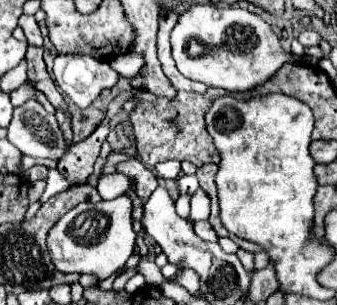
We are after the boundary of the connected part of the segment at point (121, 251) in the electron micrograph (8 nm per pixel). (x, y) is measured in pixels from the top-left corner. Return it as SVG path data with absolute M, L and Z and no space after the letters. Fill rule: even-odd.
M126 195L112 200L101 200L96 205L80 203L74 209L70 209L48 233L48 251L50 251L54 267L62 273L94 273L100 279L110 277L116 269L124 267L128 257L134 253L136 233L132 231L130 215L132 215L132 199L126 197ZM90 211L96 211L96 213L100 213L108 219L106 229L102 233L98 233L98 237L94 241L78 237L76 229L74 229L74 223L76 223L78 215L80 213L90 213Z

